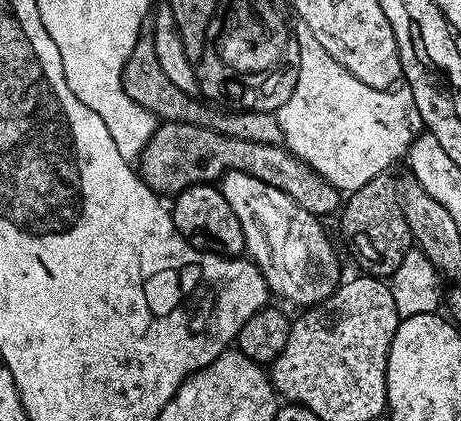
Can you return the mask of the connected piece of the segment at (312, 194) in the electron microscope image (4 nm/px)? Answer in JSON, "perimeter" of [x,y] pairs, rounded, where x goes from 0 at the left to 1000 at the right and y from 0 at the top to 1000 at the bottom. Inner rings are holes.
{"perimeter":[[[351,287],[330,330],[321,330],[304,375],[308,428],[345,463],[384,463],[419,439],[471,432],[508,401],[564,425],[564,435],[599,444],[599,454],[616,454],[616,463],[642,473],[642,482],[651,482],[659,501],[692,520],[707,520],[714,506],[731,508],[746,477],[744,461],[727,439],[705,430],[675,392],[631,363],[618,342],[547,340],[490,325],[484,316],[473,316],[466,306],[445,306],[438,297]]]}

